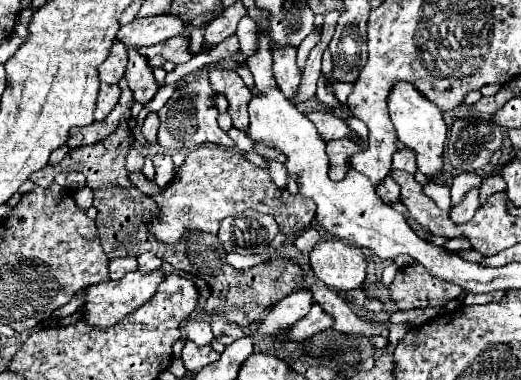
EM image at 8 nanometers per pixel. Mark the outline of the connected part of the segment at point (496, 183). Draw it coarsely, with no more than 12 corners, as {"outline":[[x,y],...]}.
{"outline":[[505,163],[495,167],[493,175],[479,187],[481,205],[493,193],[503,191],[501,169]]}

